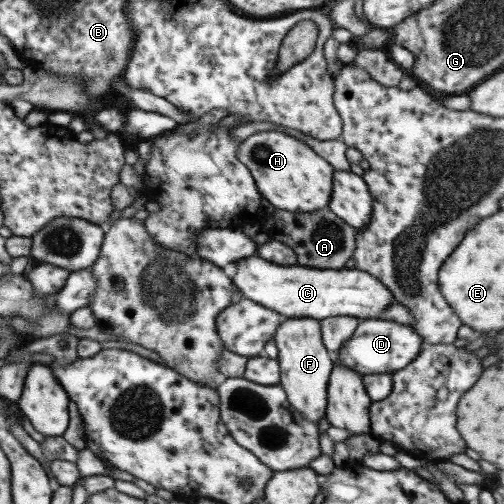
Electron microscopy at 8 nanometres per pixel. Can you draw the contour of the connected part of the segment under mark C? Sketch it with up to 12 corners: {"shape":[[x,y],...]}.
{"shape":[[236,260],[241,293],[284,318],[377,319],[393,296],[368,272]]}

